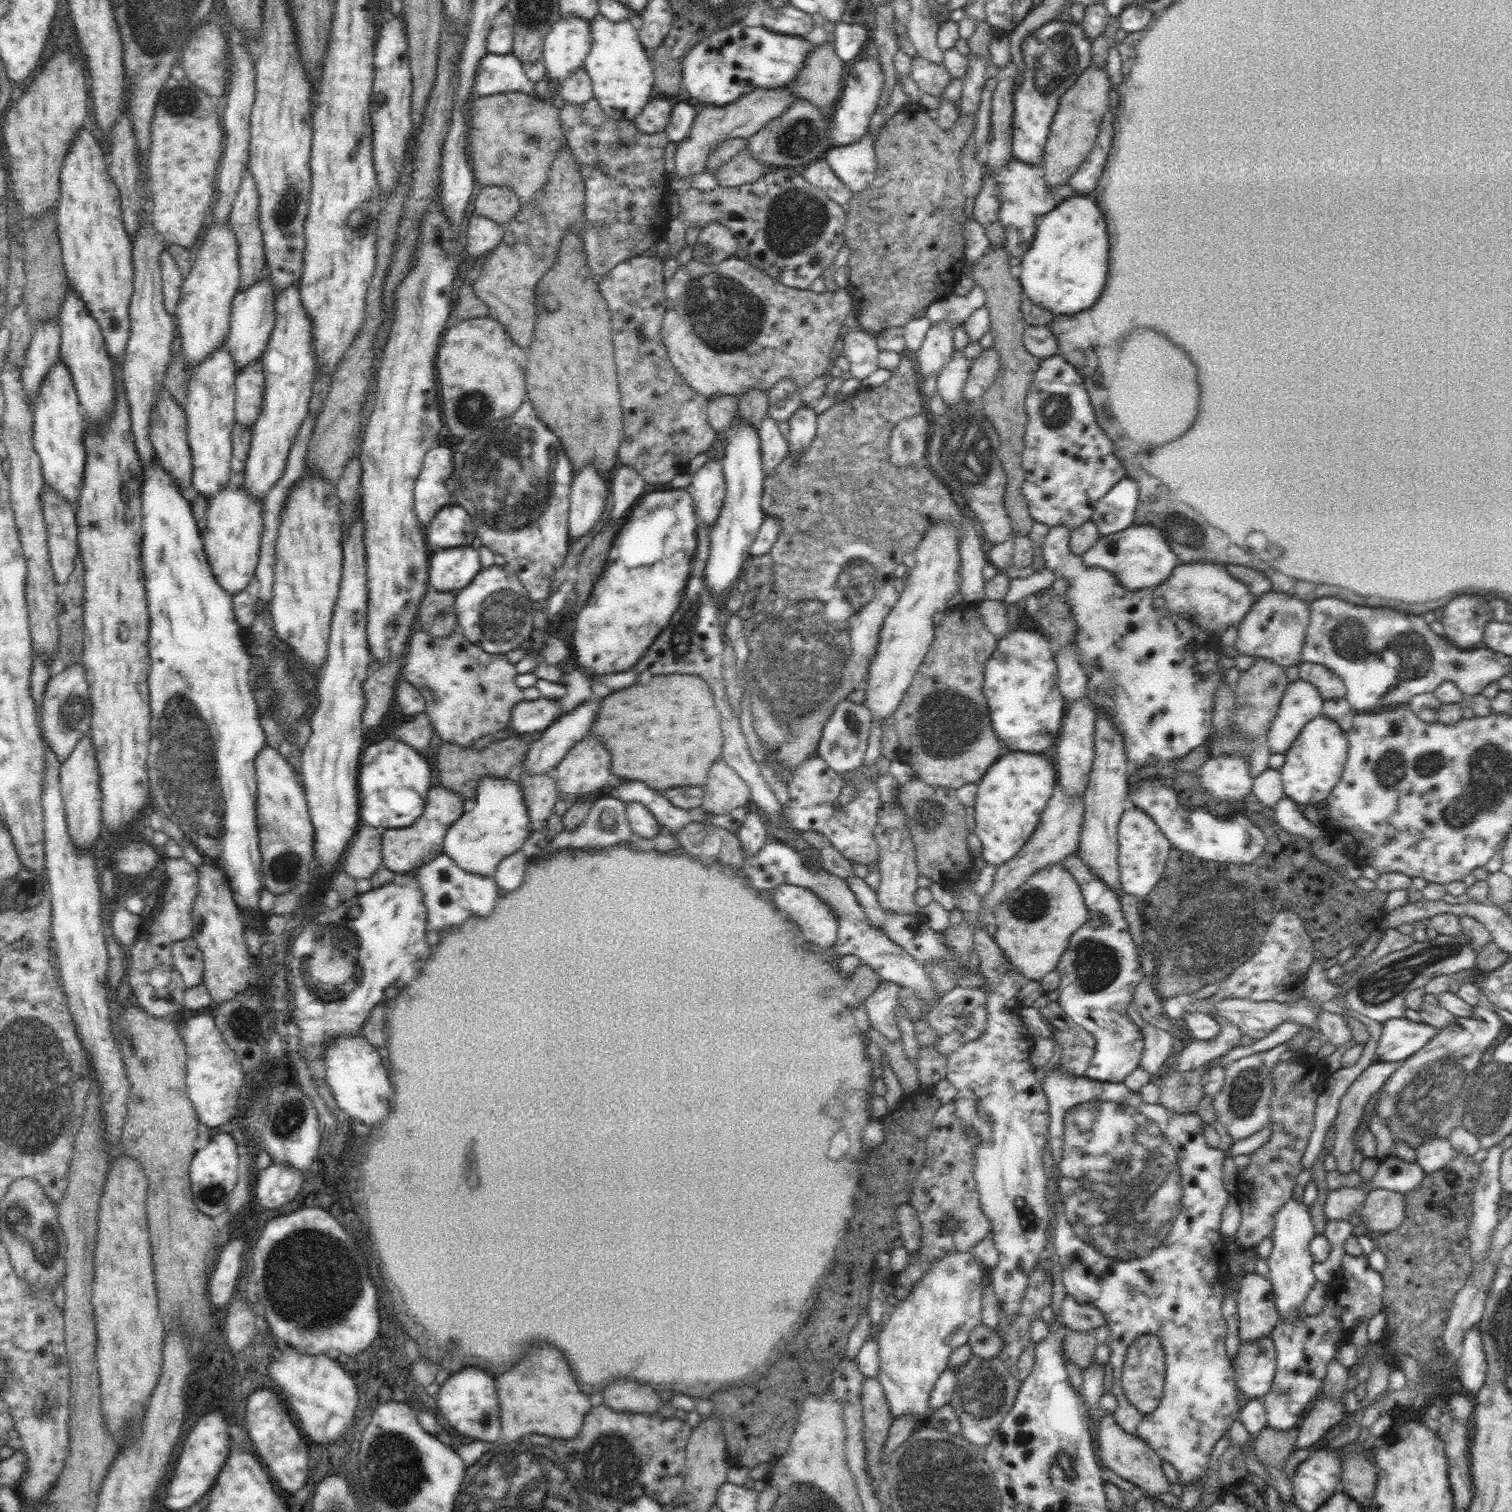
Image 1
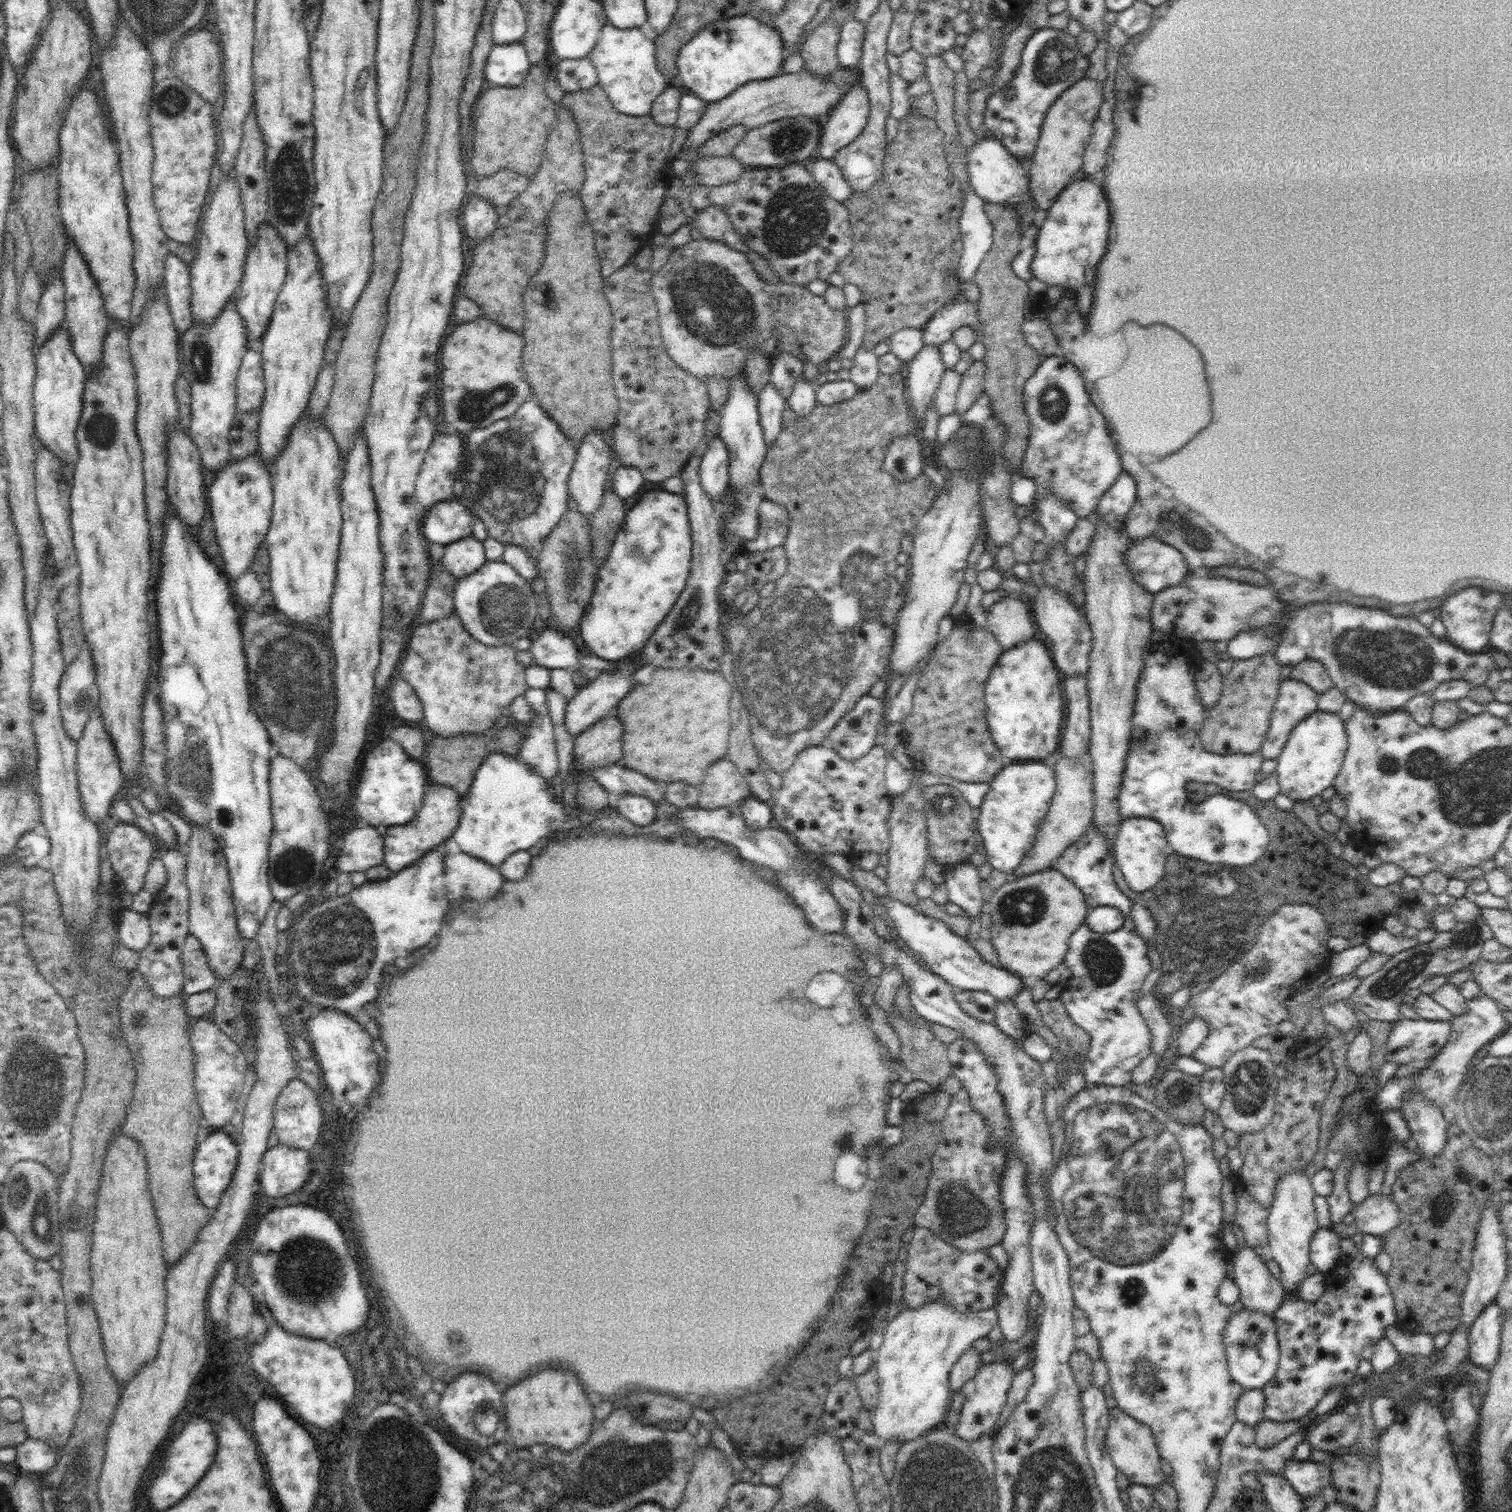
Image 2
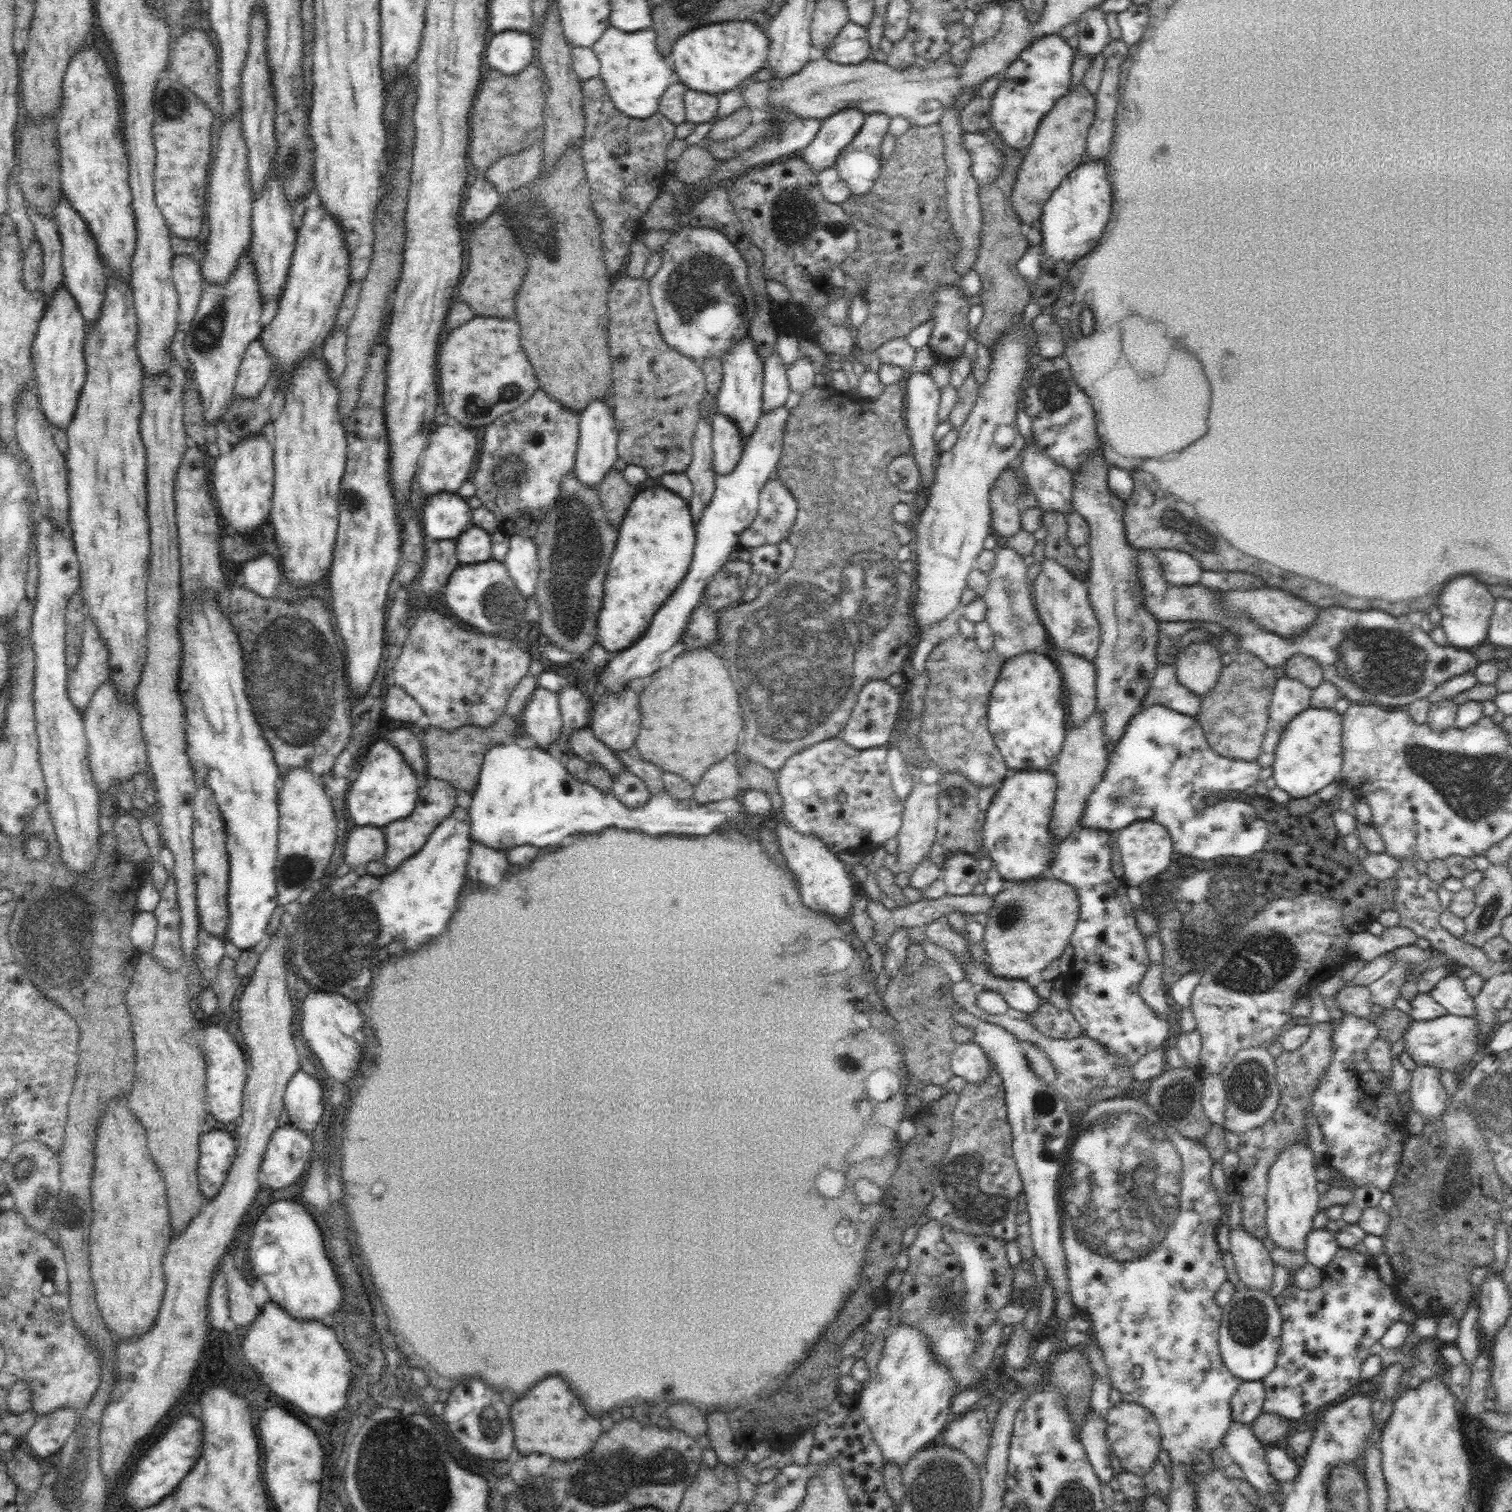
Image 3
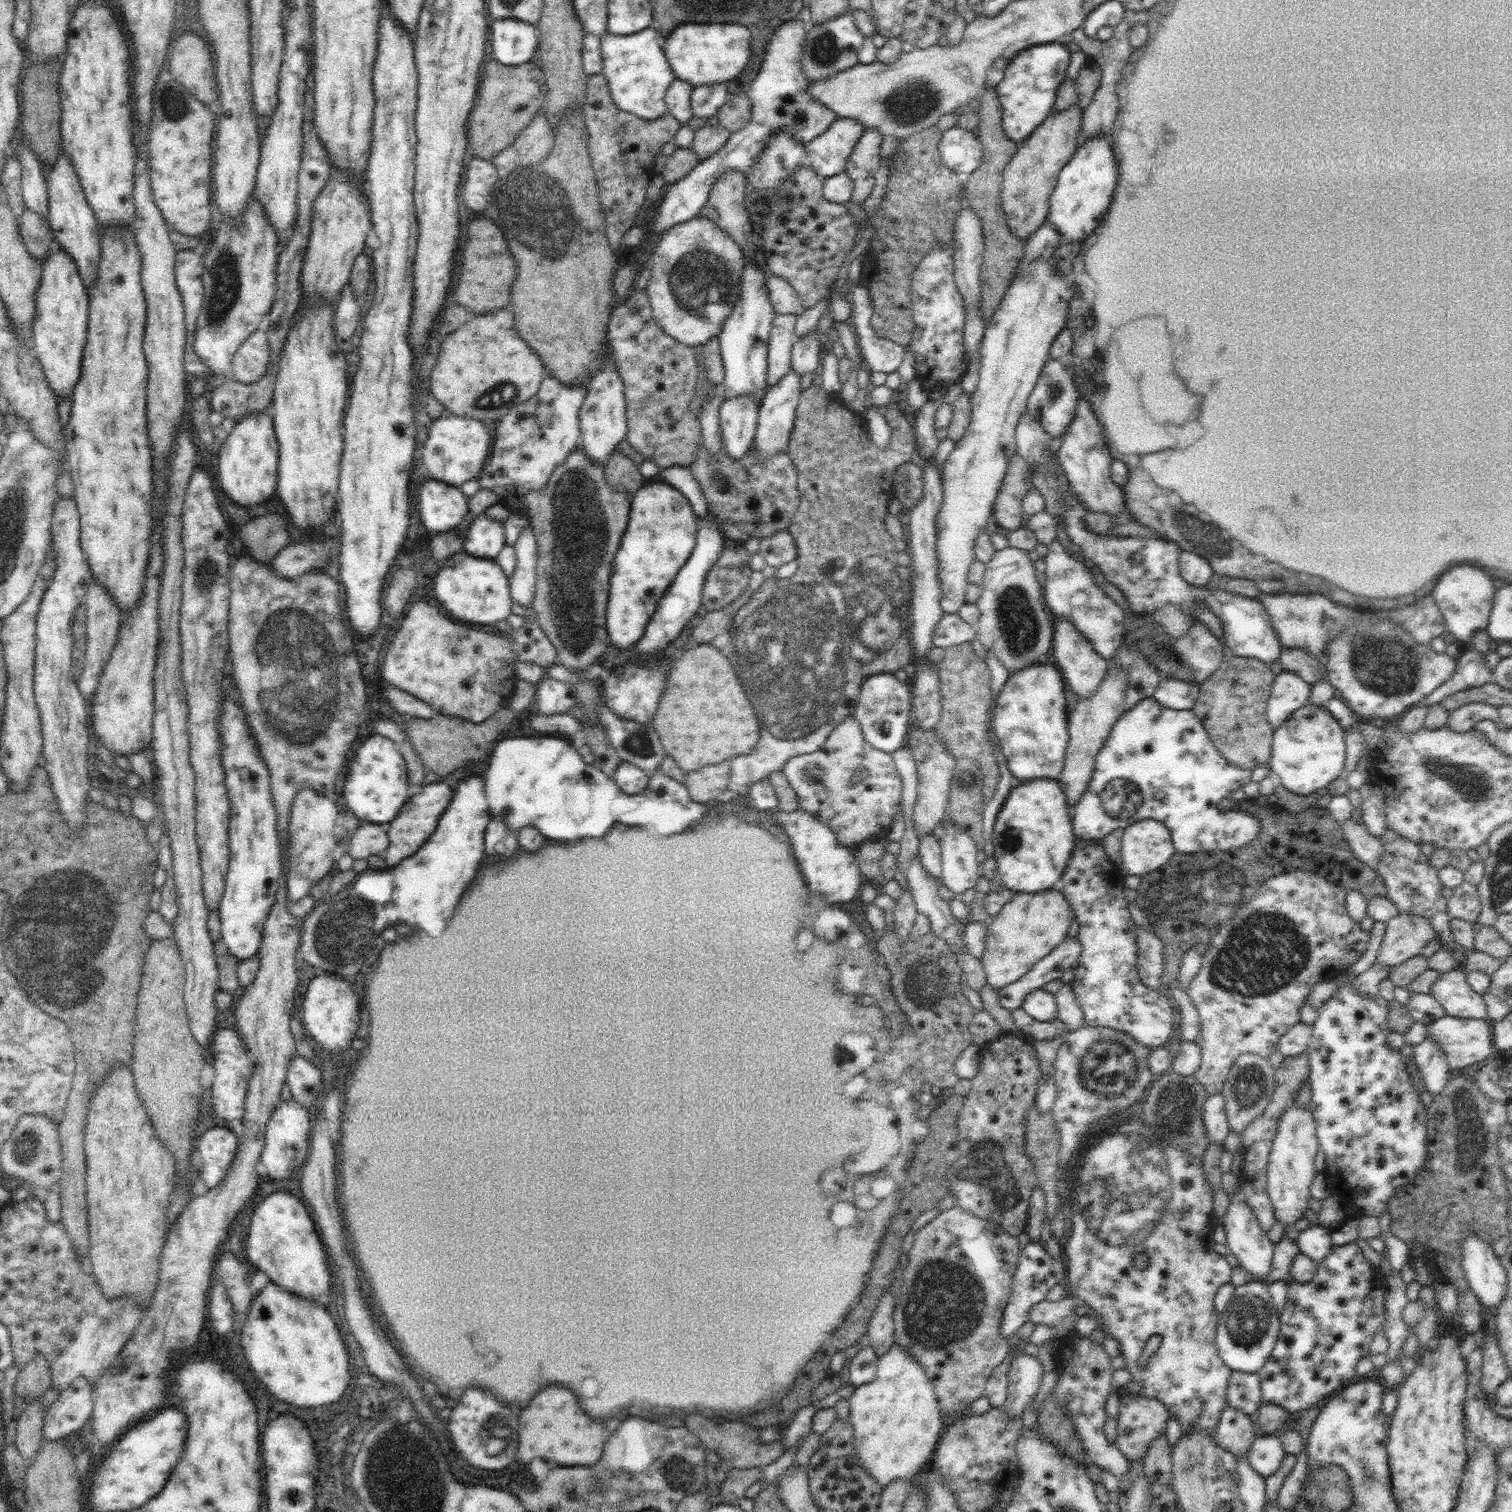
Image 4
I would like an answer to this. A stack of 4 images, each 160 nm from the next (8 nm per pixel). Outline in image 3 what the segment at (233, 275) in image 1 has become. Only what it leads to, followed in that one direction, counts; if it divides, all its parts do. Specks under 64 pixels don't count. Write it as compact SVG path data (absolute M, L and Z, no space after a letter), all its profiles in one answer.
M241 110L232 118L223 120L220 127L220 145L216 162L208 182L208 224L210 235L204 244L205 261L201 265L203 278L212 284L224 284L237 269L239 258L251 244L251 210L253 192L248 166L248 151L242 134Z

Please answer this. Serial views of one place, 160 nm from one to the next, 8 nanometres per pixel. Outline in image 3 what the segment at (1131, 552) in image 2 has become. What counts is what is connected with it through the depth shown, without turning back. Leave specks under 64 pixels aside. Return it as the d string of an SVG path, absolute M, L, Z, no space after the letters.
M1159 549L1155 551L1161 572L1168 584L1194 585L1199 583L1204 571L1200 561L1180 549Z

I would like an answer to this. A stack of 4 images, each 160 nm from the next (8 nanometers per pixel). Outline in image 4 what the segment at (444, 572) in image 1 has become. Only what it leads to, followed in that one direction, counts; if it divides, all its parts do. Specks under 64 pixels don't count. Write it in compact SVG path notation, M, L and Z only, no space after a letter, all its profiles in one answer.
M483 512L472 521L464 540L464 549L476 558L494 560L506 545L505 540L503 522L490 519Z

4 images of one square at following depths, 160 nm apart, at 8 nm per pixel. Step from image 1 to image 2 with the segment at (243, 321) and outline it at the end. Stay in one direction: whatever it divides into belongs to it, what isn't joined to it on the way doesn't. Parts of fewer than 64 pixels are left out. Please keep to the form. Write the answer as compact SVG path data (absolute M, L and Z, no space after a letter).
M265 220L259 226L259 241L247 250L244 274L241 285L236 293L236 311L244 319L244 325L248 329L248 344L258 346L260 339L270 325L270 318L274 313L274 305L287 275L287 252L285 240L279 232Z

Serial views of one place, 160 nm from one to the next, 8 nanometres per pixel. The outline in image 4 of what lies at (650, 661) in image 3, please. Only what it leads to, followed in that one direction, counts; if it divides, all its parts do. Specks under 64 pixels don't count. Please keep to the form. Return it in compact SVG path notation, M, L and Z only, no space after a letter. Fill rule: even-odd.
M793 368L774 386L769 386L759 408L757 429L754 435L754 447L760 453L762 461L770 461L776 453L785 451L789 447L789 436L794 428L797 406L802 393L801 376ZM707 510L707 515L699 523L697 541L690 558L680 568L664 597L658 601L656 610L640 642L638 642L638 654L640 656L646 656L646 654L662 650L662 648L666 648L671 642L678 640L677 638L680 636L682 630L684 630L686 623L699 614L702 608L701 598L706 575L721 555L721 550L725 545L725 537L723 522L718 517L715 517L710 510Z

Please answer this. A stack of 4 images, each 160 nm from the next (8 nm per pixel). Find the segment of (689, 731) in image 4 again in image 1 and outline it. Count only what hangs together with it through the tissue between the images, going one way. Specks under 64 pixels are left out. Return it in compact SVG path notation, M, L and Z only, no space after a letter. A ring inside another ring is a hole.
M674 673L660 674L650 680L650 686L636 684L626 690L606 696L596 714L592 732L602 738L606 748L612 752L612 772L618 778L640 780L654 790L666 790L674 786L700 786L706 784L712 762L718 760L722 750L720 712L714 706L712 690L698 675ZM644 704L646 704L646 748L644 748Z

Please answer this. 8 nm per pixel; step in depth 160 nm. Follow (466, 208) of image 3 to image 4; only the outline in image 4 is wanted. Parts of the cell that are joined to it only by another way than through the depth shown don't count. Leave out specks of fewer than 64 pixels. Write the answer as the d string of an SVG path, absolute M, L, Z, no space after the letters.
M473 155L460 187L460 194L470 210L482 213L486 209L492 188L498 182L498 174L501 173L492 161Z

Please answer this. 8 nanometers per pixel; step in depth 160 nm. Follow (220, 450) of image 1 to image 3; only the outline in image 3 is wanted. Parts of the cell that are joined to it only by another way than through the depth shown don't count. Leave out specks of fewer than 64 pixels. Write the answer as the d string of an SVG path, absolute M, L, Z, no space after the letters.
M251 247L239 258L237 269L227 282L212 284L204 281L199 308L185 337L184 349L192 366L193 384L200 395L205 423L216 423L229 410L244 353L262 334L261 318L264 307L253 267Z

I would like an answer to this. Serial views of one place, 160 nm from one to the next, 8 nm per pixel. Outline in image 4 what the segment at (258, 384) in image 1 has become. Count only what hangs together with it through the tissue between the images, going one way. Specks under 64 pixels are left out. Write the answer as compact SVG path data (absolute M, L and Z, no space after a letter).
M252 332L234 355L231 377L246 385L252 385L262 379L269 365L269 348L266 332Z

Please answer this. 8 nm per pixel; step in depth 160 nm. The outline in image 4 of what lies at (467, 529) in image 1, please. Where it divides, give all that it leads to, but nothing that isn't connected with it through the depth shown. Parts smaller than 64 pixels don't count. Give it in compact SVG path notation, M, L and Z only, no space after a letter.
M429 478L418 490L422 524L434 532L448 532L468 514L468 498L459 487Z

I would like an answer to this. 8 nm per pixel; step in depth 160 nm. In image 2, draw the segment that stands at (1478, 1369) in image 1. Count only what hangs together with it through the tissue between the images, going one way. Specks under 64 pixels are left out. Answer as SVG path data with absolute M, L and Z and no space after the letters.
M1494 1300L1469 1328L1467 1337L1469 1355L1474 1365L1490 1371L1496 1364L1500 1355L1502 1327L1504 1327L1504 1313Z

